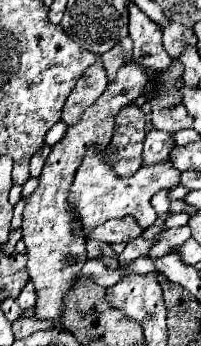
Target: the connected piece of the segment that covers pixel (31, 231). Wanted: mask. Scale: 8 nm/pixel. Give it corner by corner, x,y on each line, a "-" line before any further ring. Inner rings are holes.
129,60
119,68
115,80
107,86
107,90
97,98
95,104
91,104
81,120
67,128
61,142
57,142
43,166
43,172
39,176
39,188
29,196
25,214
23,214
23,242
27,246
27,270
31,276
31,282
37,290
37,304
35,314
39,320
49,318
59,328
61,320
61,306
63,296
71,290
73,282
77,280
83,264
87,262
87,250
85,250
85,238
79,228
79,222
73,220
71,208
67,204
69,188
73,184
75,172
81,166
85,152
89,148
105,150
113,136
113,124
115,124
115,112
119,108
133,104
135,98
145,94
147,86
147,70
143,70
137,62

